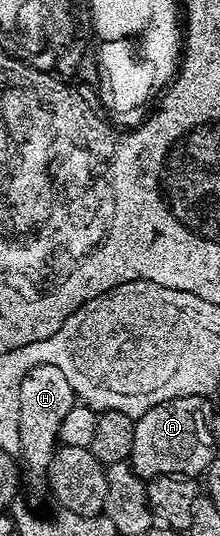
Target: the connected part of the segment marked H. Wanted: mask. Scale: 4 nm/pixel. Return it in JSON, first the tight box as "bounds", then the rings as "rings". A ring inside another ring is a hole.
{"bounds":[16,365,78,491],"rings":[[[38,365],[22,377],[20,398],[16,409],[16,424],[20,438],[19,462],[22,464],[22,475],[36,491],[44,491],[50,461],[54,457],[59,440],[59,429],[66,413],[78,403],[78,396],[73,391],[70,381],[66,381],[66,373],[62,369],[54,369],[54,365]]]}

